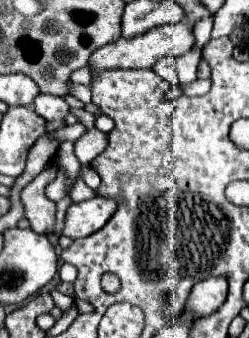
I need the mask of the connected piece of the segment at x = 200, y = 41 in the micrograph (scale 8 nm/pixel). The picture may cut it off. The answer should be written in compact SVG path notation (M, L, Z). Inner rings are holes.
M209 16L209 18L203 18L203 20L197 20L197 22L195 22L195 28L193 28L193 32L195 32L195 38L197 38L195 46L203 46L203 44L209 40L211 26L213 26L213 16Z

